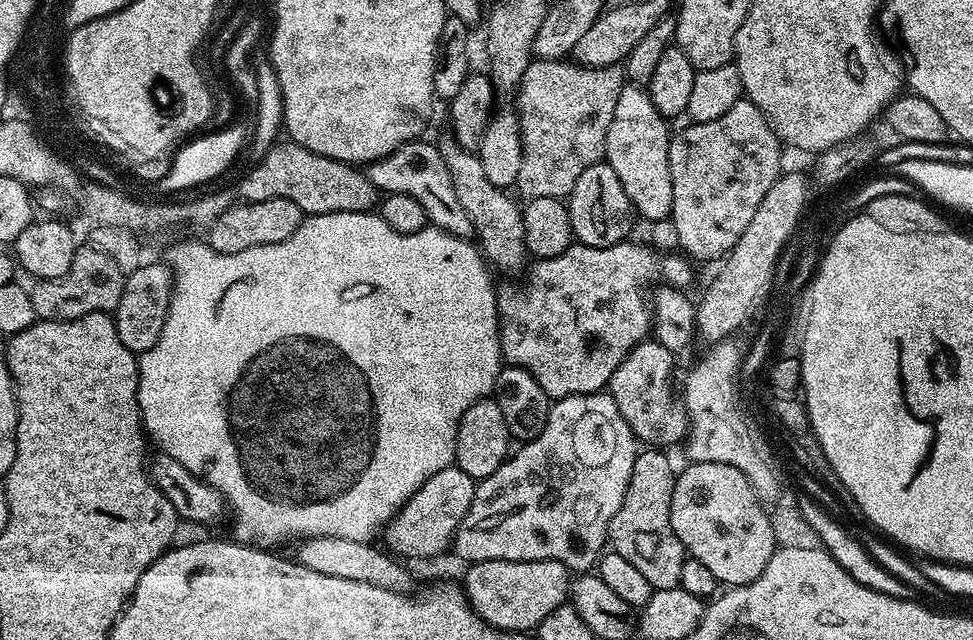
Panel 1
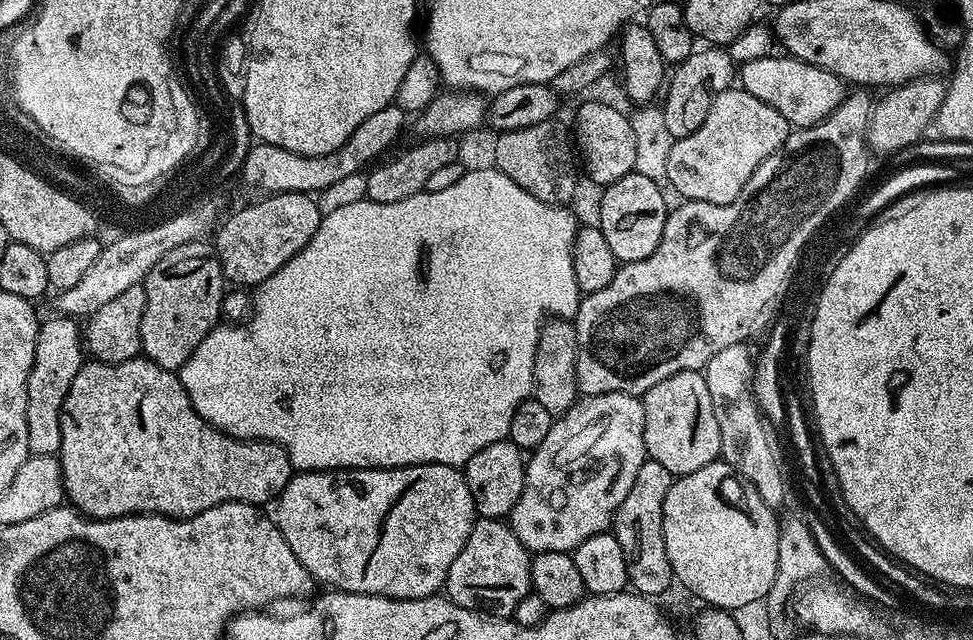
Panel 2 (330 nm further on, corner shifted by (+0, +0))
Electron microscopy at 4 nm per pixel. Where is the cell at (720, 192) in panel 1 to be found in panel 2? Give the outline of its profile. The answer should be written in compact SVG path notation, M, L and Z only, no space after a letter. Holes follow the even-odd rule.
M733 86L720 92L710 106L710 114L706 114L706 122L694 130L694 134L686 134L673 139L670 146L670 159L666 162L666 174L668 181L682 194L685 200L697 200L698 202L710 202L711 204L725 204L734 202L738 194L742 194L742 186L750 182L750 174L770 158L786 142L790 131L790 125L774 106L766 106L766 102L754 98L744 88Z

